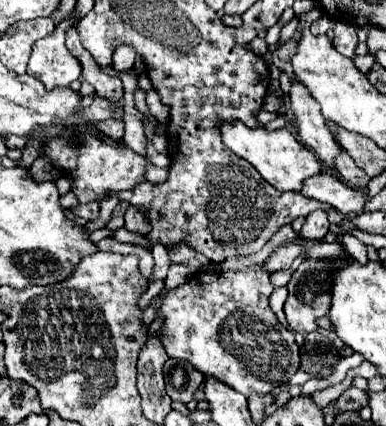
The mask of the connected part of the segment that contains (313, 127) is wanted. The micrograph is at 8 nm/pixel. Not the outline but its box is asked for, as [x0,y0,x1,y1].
[290,81,344,171]

